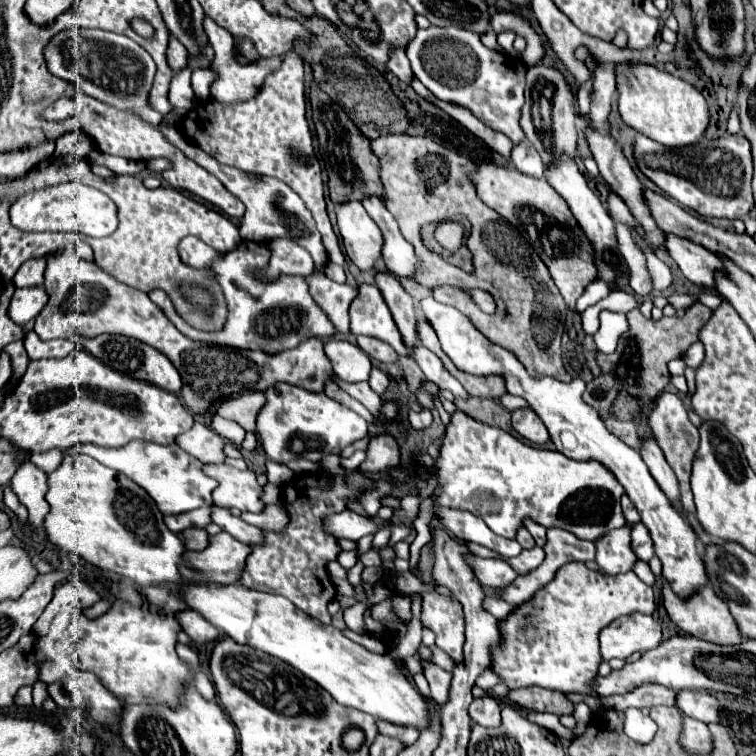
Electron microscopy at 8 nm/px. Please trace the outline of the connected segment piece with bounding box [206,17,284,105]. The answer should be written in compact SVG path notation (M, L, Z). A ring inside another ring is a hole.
M206 17L206 31L210 35L210 43L214 47L214 61L212 61L212 69L216 73L216 79L212 81L210 87L210 99L212 101L220 101L224 105L236 105L236 103L246 103L250 99L254 99L258 95L258 91L262 89L264 81L268 75L272 75L276 69L280 69L284 57L270 57L270 59L260 59L256 63L250 65L238 65L234 55L232 55L232 37L220 29L220 25L216 25L210 17Z

